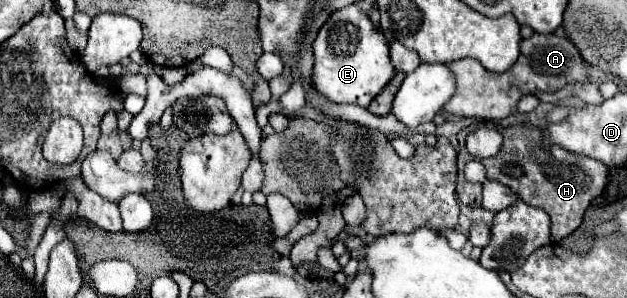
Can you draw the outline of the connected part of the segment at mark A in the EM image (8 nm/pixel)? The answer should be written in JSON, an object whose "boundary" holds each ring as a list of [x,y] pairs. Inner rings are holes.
{"boundary":[[[532,34],[530,38],[520,42],[520,58],[516,64],[502,72],[490,72],[482,68],[476,58],[462,58],[448,64],[450,70],[456,74],[458,90],[456,96],[444,106],[448,114],[458,114],[466,118],[480,118],[480,120],[502,120],[516,112],[516,104],[526,94],[536,92],[556,92],[568,84],[586,84],[590,82],[588,64],[582,60],[578,48],[568,38],[560,38],[556,34]]]}

